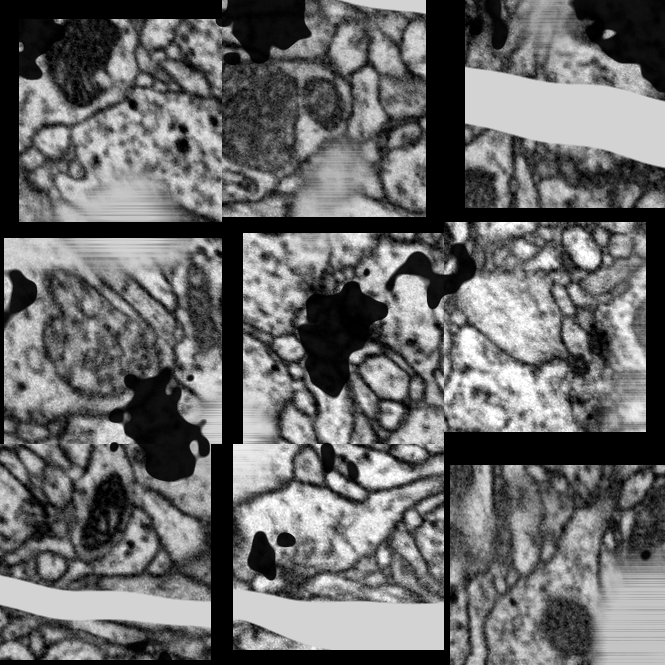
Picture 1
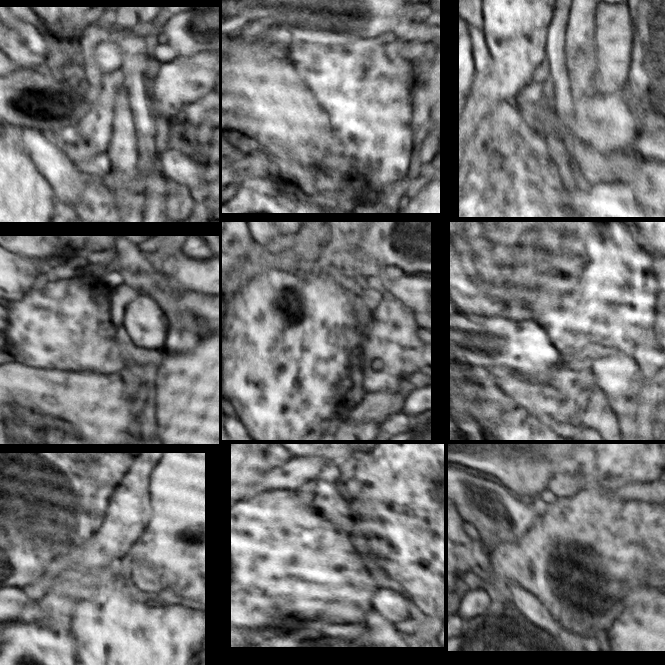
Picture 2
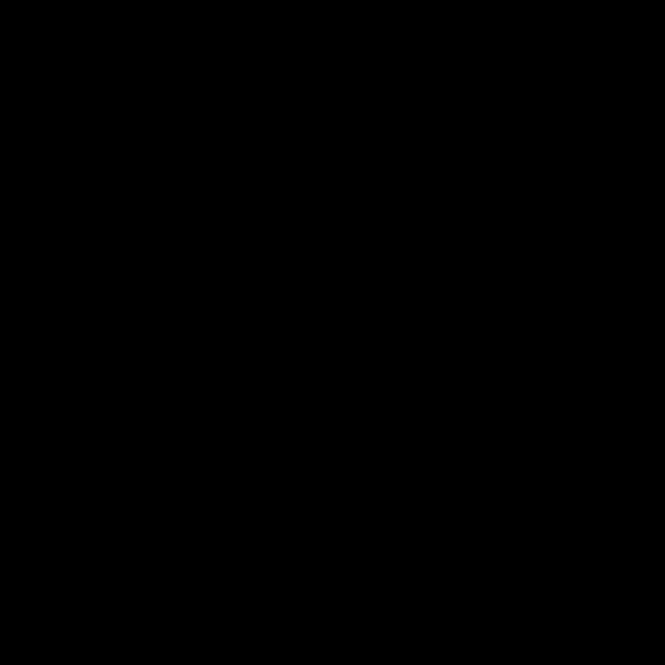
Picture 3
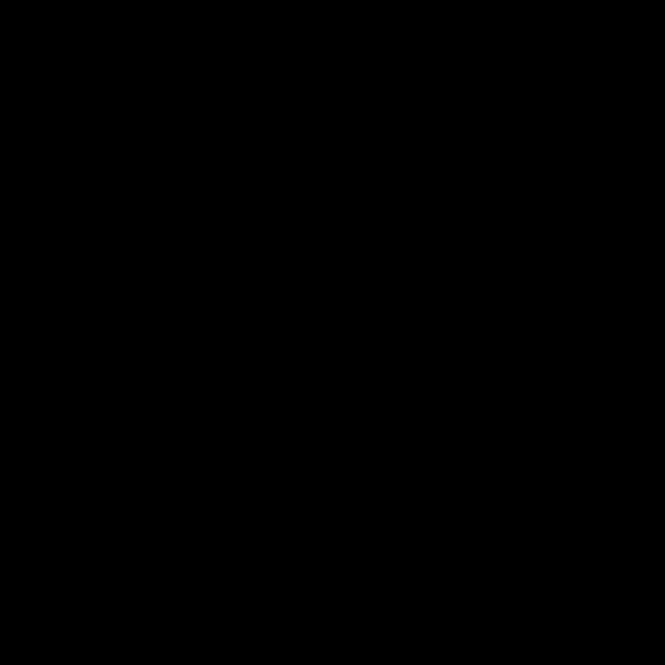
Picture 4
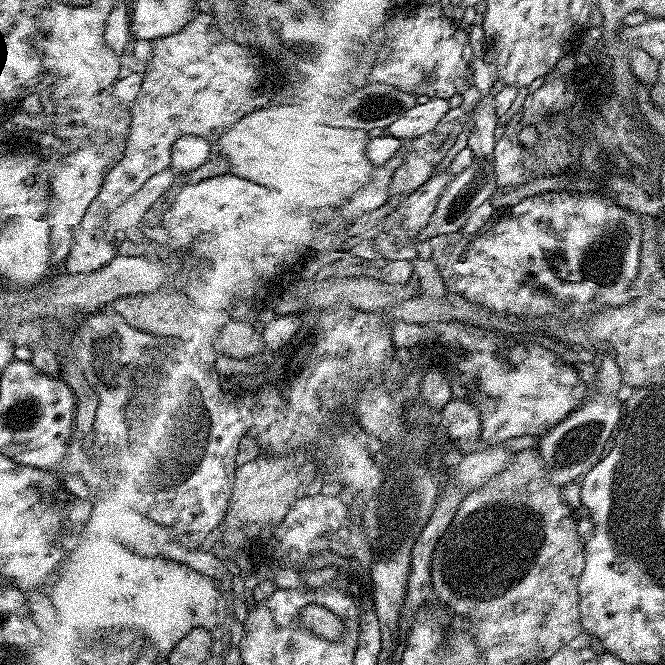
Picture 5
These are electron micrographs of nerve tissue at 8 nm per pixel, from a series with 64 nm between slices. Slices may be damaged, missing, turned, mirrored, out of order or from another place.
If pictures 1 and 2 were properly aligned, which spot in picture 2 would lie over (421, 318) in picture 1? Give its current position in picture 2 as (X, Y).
(76, 348)

